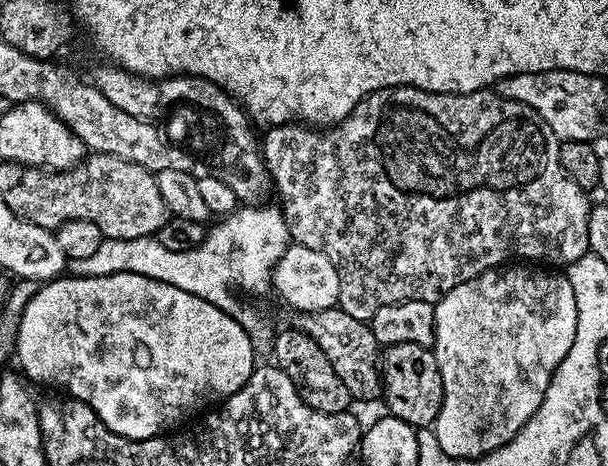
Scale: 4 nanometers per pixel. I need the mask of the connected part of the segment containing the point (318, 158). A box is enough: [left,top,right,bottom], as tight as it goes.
[260,88,592,322]

